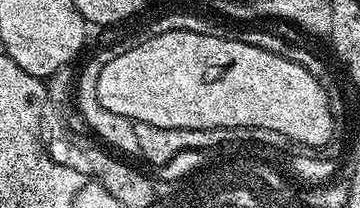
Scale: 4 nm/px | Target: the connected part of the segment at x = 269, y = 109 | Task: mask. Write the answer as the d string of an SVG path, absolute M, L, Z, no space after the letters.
M201 29L192 31L176 31L166 33L149 34L149 39L133 42L132 48L114 57L105 58L104 64L99 64L97 73L98 101L103 108L110 109L112 113L118 113L135 123L161 126L169 129L222 129L239 127L257 127L258 129L278 130L288 132L289 137L304 139L305 145L318 145L328 139L328 107L324 107L324 95L320 95L320 87L300 71L300 67L292 67L286 57L278 53L270 53L266 49L258 49L258 45L246 45L238 37L227 39L224 35L207 35Z

